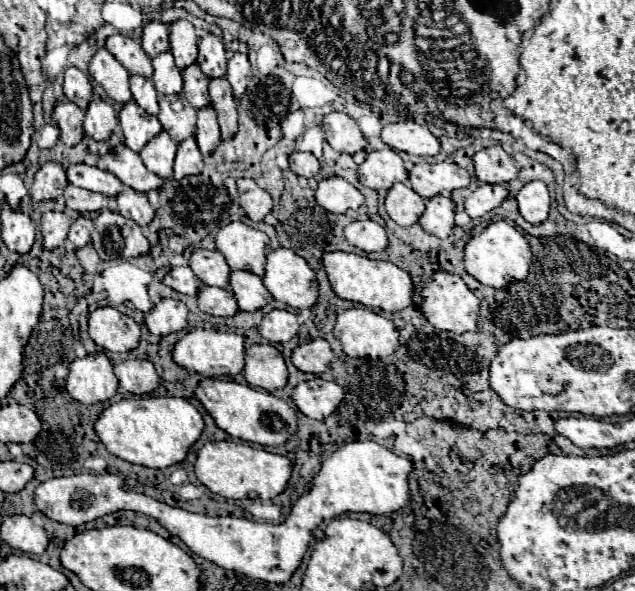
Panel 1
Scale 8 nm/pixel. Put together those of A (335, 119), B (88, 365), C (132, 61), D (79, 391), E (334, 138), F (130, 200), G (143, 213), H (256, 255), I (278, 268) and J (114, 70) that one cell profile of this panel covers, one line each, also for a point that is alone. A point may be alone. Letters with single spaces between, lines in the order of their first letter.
A E
B D
C
F G
H
I
J

